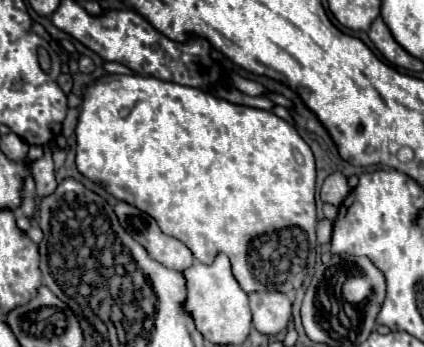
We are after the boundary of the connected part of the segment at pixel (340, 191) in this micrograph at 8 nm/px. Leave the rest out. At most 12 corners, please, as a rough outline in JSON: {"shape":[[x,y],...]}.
{"shape":[[341,172],[325,178],[321,200],[339,206],[349,194]]}

